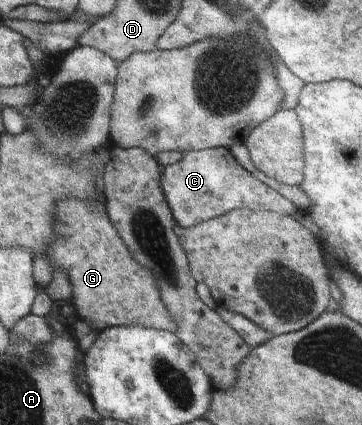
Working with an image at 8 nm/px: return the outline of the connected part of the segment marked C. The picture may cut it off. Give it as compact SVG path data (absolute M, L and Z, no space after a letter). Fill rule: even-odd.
M229 149L181 151L181 160L161 168L161 192L173 219L182 228L224 216L236 209L265 210L294 217L298 208L285 196L254 178L237 163Z

